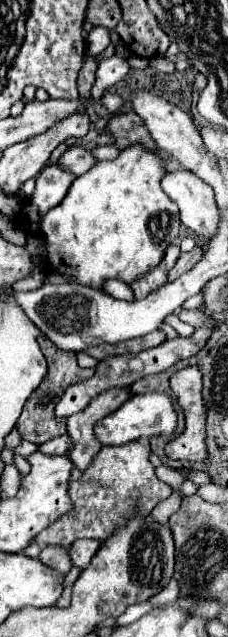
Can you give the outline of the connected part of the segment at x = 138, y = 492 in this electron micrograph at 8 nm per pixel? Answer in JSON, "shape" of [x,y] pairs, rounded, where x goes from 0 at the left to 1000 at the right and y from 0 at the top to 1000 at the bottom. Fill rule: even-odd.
{"shape":[[[583,692],[531,702],[443,702],[443,708],[408,717],[382,739],[364,739],[346,755],[303,755],[303,780],[320,799],[189,830],[145,852],[171,859],[259,856],[303,862],[338,846],[434,846],[461,849],[513,827],[548,824],[557,815],[618,799],[627,808],[654,808],[689,790],[732,783],[759,768],[697,755],[671,730],[654,727],[654,702]]]}

